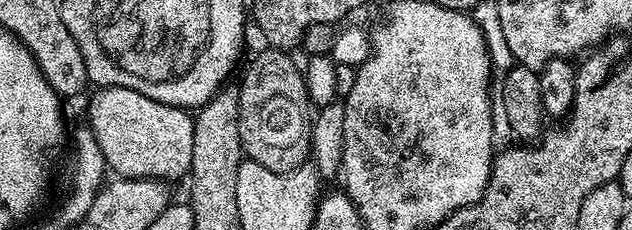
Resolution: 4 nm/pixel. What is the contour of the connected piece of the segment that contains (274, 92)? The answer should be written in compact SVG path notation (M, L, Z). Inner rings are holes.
M265 47L257 55L246 67L245 78L239 81L241 151L259 167L267 167L267 171L290 173L310 160L313 144L313 117L305 74L286 50Z

